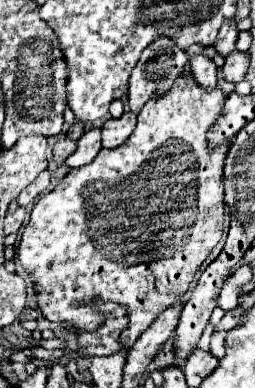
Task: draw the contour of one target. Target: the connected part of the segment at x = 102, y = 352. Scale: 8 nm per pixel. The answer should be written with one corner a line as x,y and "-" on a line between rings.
98,301
96,307
104,315
104,321
94,333
80,331
74,325
62,323
64,329
76,333
80,357
106,357
106,355
114,355
122,349
120,333
124,331
124,327
128,327
126,307
112,303
112,301

